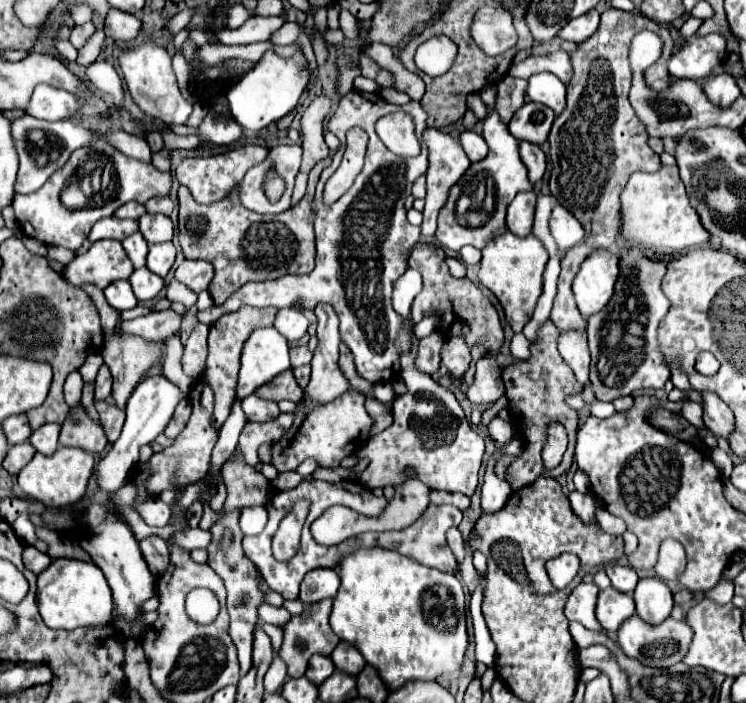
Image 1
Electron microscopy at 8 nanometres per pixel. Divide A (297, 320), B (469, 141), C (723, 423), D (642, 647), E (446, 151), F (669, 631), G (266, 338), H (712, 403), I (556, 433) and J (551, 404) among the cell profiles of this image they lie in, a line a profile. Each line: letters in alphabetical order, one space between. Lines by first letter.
A
B
C H
D F
E
G
I
J

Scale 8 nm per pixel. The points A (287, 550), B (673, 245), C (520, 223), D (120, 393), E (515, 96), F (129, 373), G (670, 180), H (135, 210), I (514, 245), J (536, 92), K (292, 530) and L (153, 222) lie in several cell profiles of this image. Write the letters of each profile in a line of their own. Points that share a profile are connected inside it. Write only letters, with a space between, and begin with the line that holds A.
A K
B G
C
D F
E
H
I
J
L

